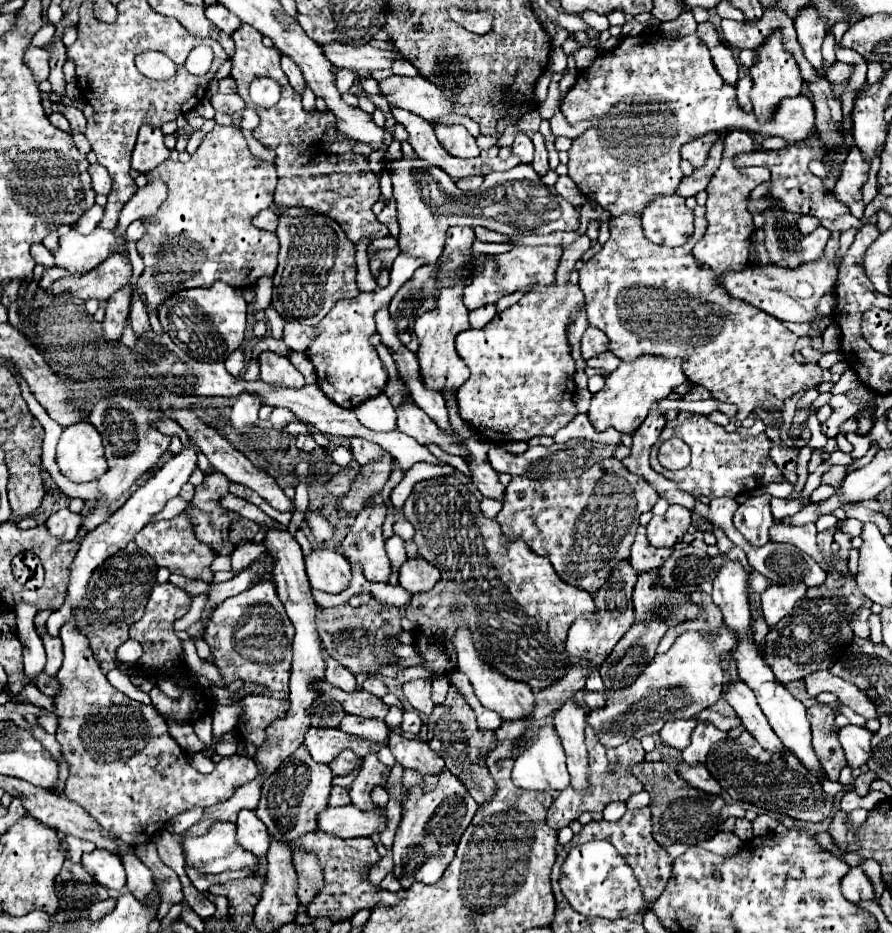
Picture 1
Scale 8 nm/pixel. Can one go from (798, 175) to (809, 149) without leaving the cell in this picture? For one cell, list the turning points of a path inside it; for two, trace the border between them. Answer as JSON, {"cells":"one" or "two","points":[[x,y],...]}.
{"cells":"one","points":[[802,162]]}

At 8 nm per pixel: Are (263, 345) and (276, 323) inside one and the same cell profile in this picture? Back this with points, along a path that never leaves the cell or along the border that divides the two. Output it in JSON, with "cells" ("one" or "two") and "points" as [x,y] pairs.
{"cells":"two","points":[[269,334],[273,338],[276,338],[277,340],[282,339]]}

